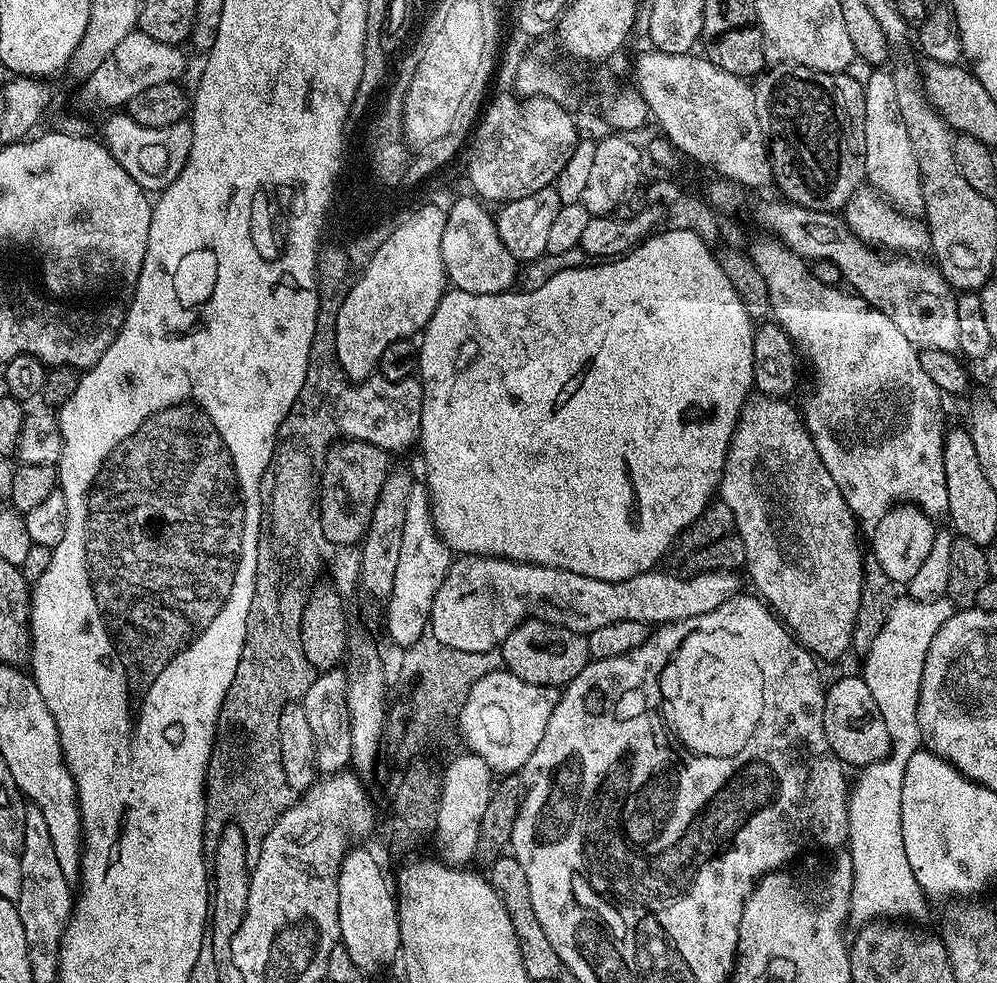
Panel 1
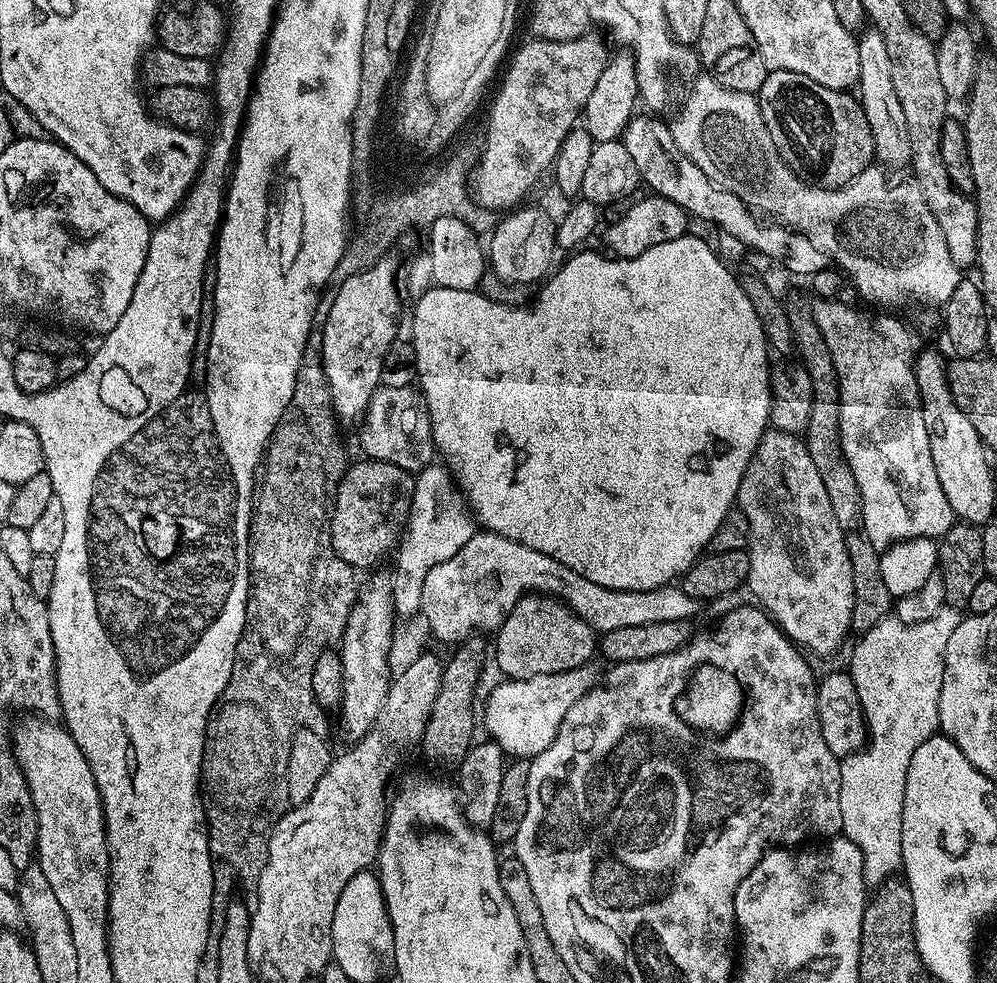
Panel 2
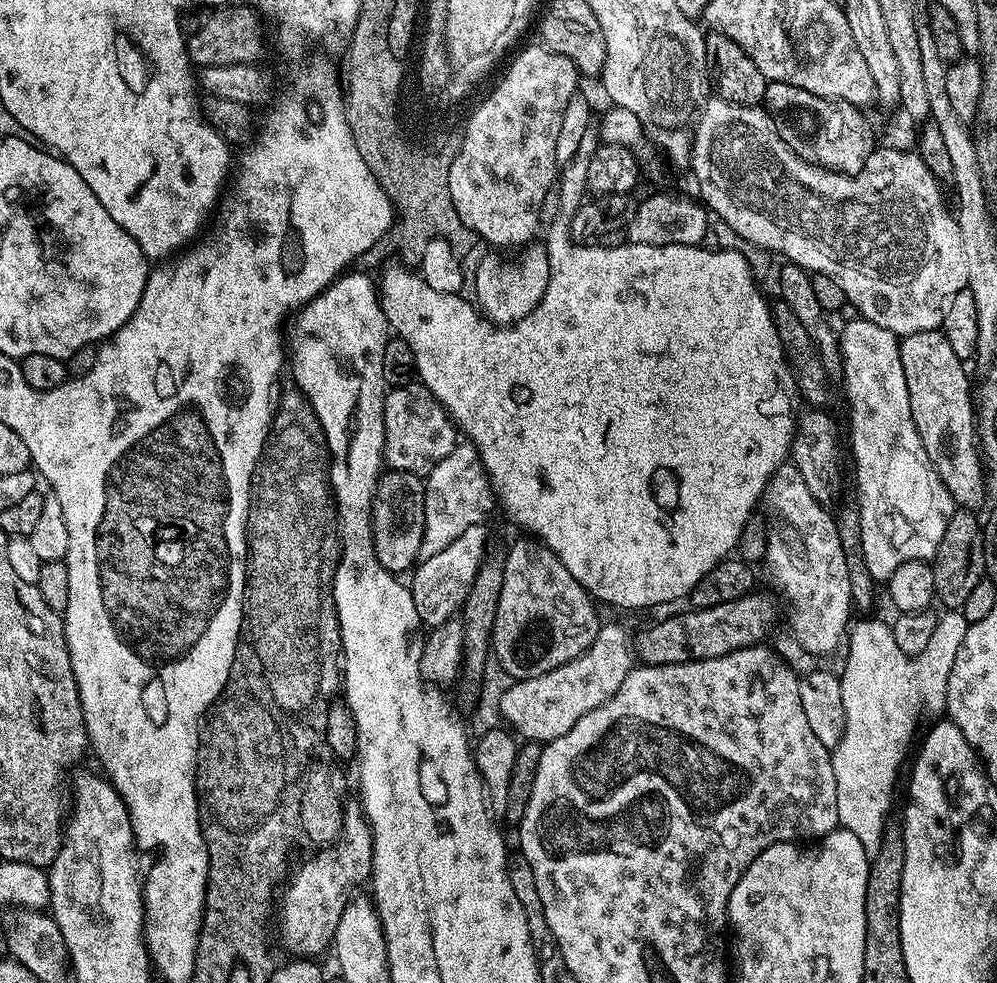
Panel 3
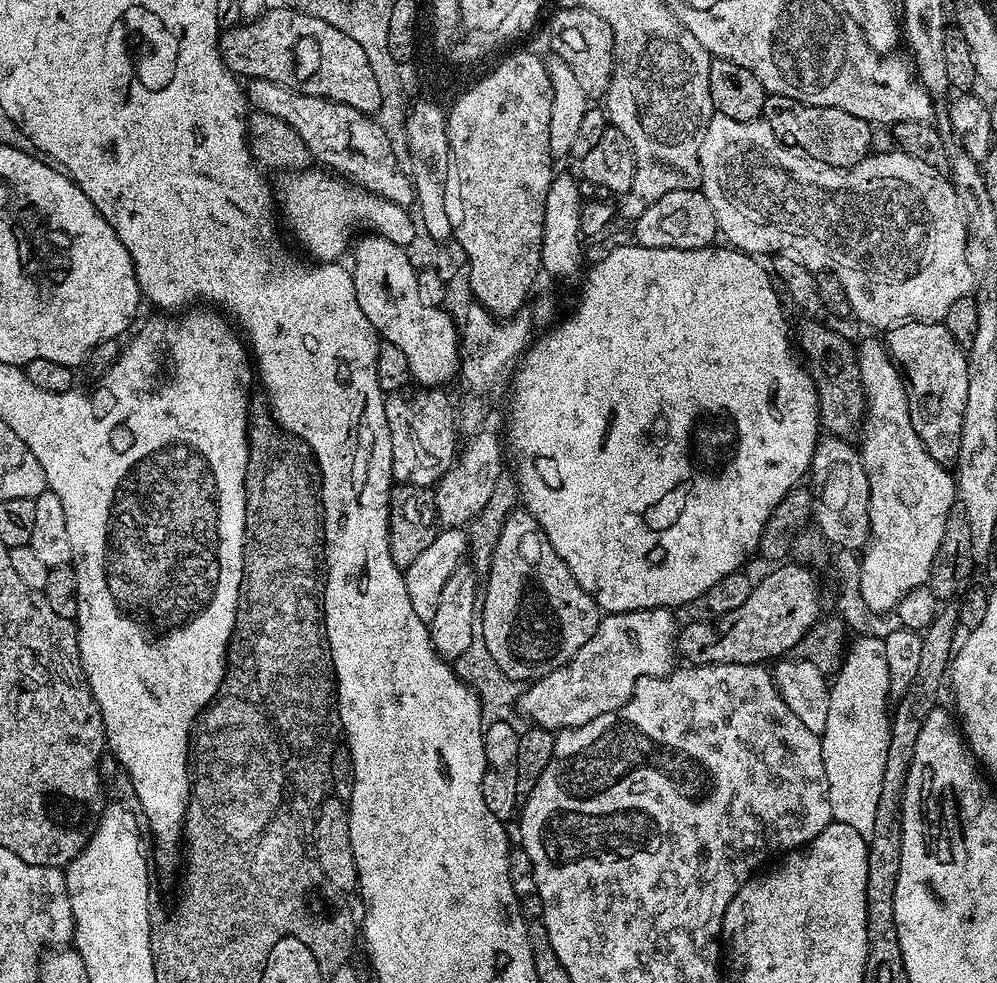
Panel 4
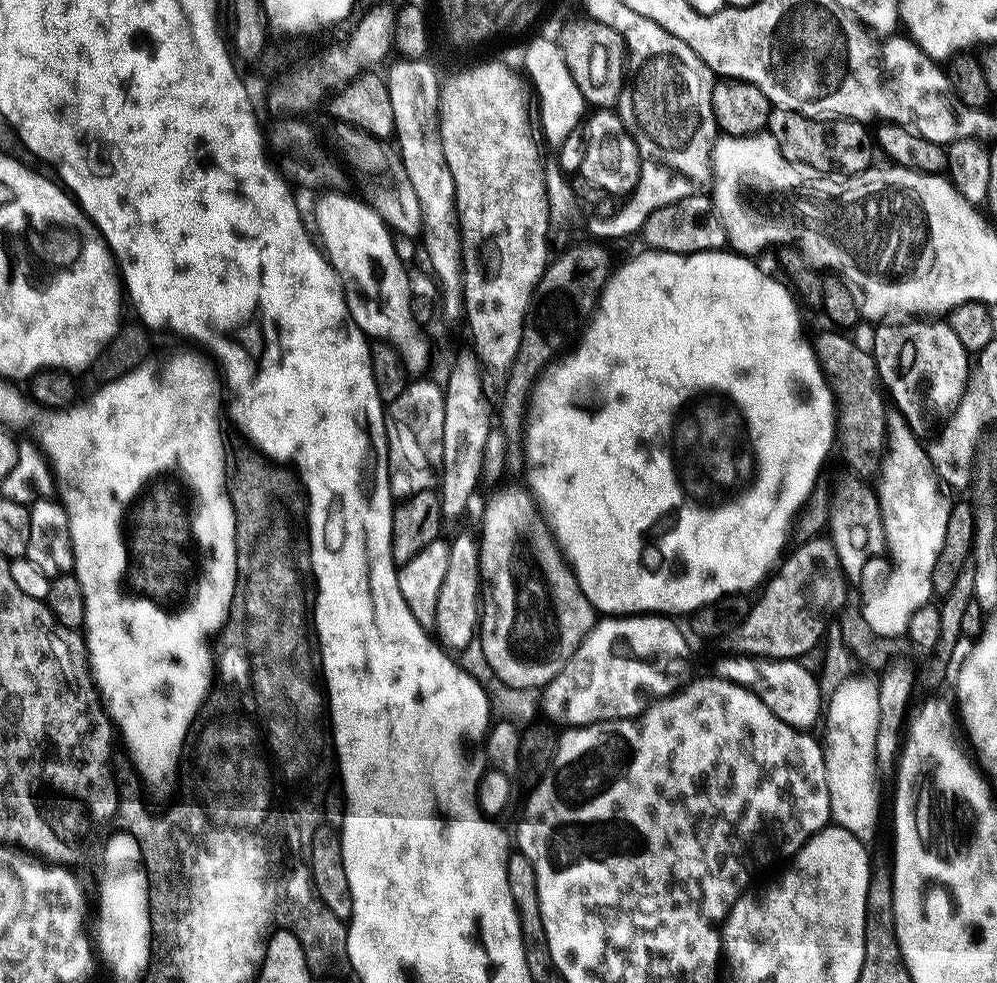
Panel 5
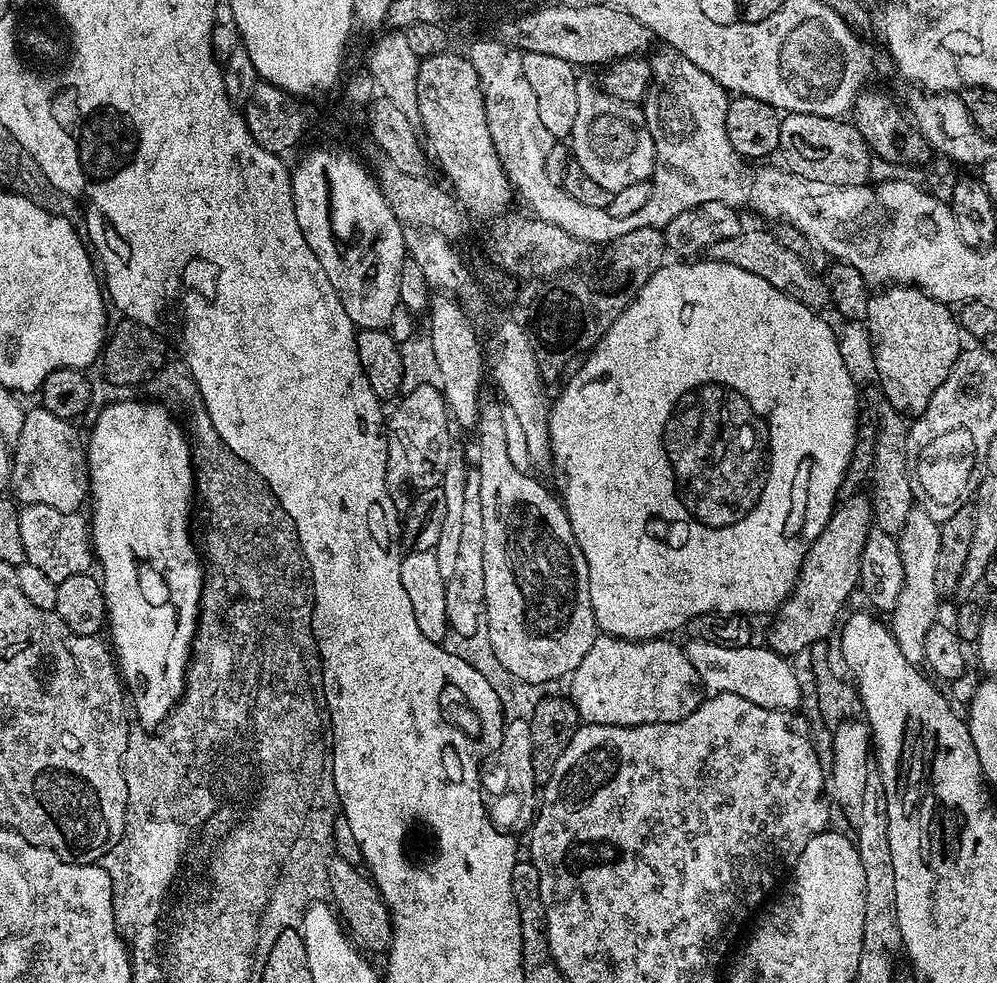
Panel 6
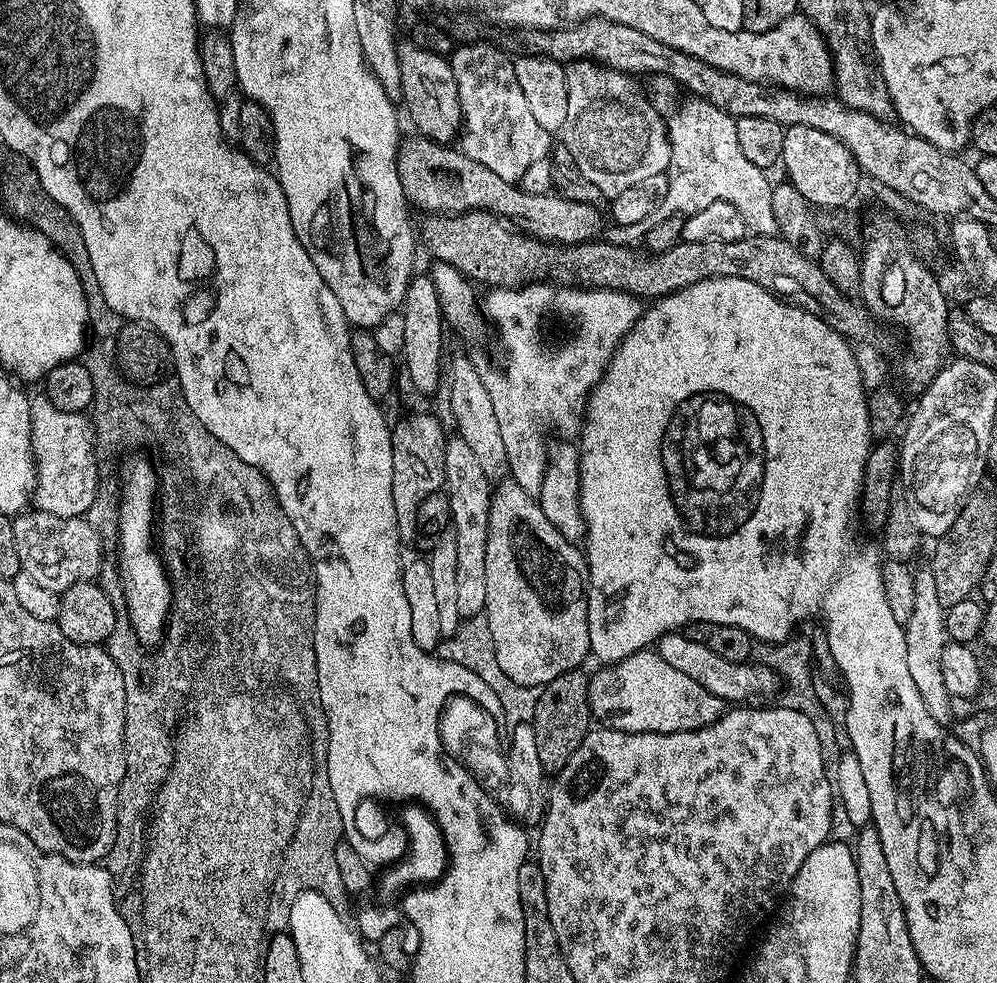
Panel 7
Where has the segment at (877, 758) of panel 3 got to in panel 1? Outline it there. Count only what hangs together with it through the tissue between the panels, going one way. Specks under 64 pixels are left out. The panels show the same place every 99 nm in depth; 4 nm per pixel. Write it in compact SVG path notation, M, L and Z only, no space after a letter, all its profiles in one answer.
M897 599L890 610L885 625L878 631L869 652L862 656L864 669L862 675L866 686L870 686L870 694L874 694L874 702L878 702L878 710L886 722L886 730L892 739L892 749L887 758L859 769L860 776L850 788L848 798L848 844L852 857L852 893L850 894L850 910L848 919L856 926L871 924L874 920L885 918L908 918L913 916L920 920L930 907L918 878L914 878L914 870L910 868L910 858L906 856L906 846L902 842L902 778L906 770L906 762L915 752L921 751L920 727L918 726L918 696L922 686L922 668L926 662L926 650L930 650L930 642L934 642L934 634L951 618L954 605L951 600L914 600Z

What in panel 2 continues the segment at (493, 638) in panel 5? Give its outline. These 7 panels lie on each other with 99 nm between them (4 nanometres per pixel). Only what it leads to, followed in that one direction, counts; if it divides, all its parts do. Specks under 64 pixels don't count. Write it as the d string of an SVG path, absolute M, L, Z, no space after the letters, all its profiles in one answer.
M529 594L510 610L494 633L496 664L509 680L529 680L542 674L558 674L589 663L598 652L598 633L555 596Z

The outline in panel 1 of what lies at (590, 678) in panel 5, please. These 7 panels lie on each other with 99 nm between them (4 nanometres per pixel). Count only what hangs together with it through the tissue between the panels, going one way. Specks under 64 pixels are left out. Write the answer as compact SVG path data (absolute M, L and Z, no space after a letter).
M488 670L484 677L478 678L469 690L469 698L458 721L460 736L465 740L467 751L486 762L496 774L516 774L523 769L525 762L538 750L538 742L542 742L542 734L546 734L546 722L550 722L550 714L554 714L554 706L558 699L555 688L537 686L530 682L522 682L522 678L513 672Z

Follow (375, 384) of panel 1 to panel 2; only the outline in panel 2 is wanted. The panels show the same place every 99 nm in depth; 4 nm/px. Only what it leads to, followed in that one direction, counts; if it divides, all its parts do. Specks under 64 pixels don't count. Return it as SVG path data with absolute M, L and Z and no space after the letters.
M415 387L377 388L360 426L360 448L364 451L361 453L367 459L390 462L390 466L398 466L402 470L417 474L433 463L432 455L437 455L438 449L432 440L428 403L424 400L423 392Z

